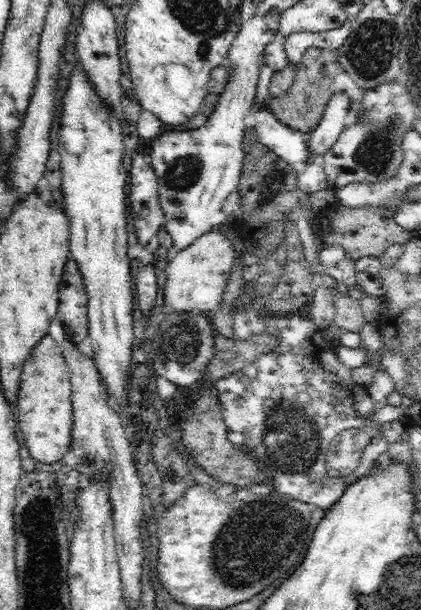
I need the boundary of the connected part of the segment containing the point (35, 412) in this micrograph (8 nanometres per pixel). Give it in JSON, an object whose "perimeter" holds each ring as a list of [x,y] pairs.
{"perimeter":[[[51,336],[41,338],[25,360],[18,397],[17,429],[22,431],[29,453],[37,461],[54,464],[72,443],[72,384],[62,348]]]}

